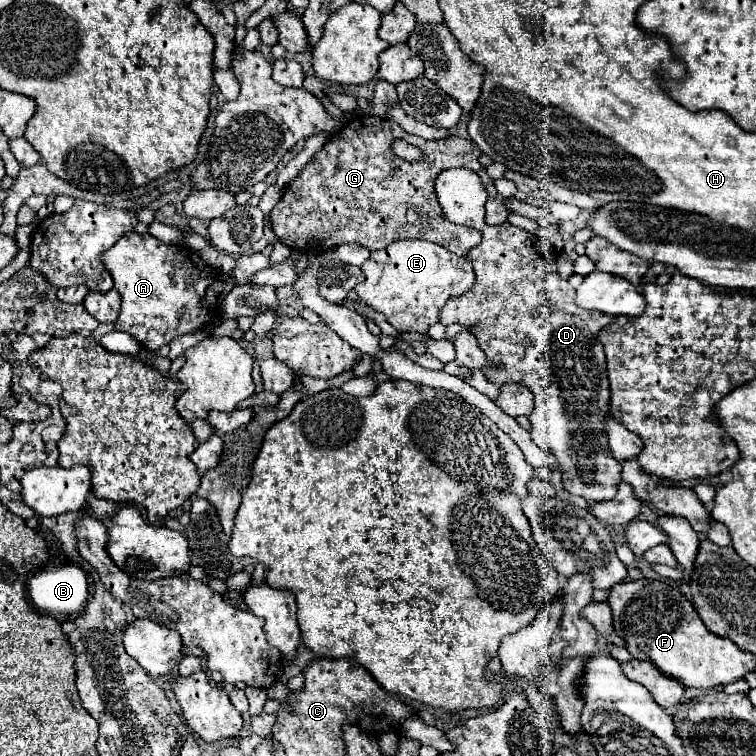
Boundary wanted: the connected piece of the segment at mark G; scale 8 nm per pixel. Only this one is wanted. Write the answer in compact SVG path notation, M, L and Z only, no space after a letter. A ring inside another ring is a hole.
M356 115L352 117L338 133L334 133L332 139L326 141L326 145L304 165L304 169L298 173L294 181L290 181L284 187L282 199L272 209L272 229L276 237L288 245L290 249L302 249L304 253L318 255L322 251L328 251L330 247L338 247L342 243L358 243L366 247L368 251L382 249L398 239L426 239L432 243L438 243L446 249L450 249L456 255L466 255L474 245L480 243L482 233L464 225L456 225L446 219L446 215L440 209L440 203L436 199L434 181L440 175L442 169L452 167L466 167L466 169L482 169L482 183L488 191L486 201L486 223L488 225L500 225L508 219L508 209L504 207L504 197L500 197L494 189L494 181L488 177L486 169L478 163L480 149L472 139L462 137L446 137L440 141L426 141L422 137L406 133L396 121L392 119L380 119L372 115ZM402 137L408 143L420 147L424 151L424 161L410 163L402 161L392 153L392 139Z

